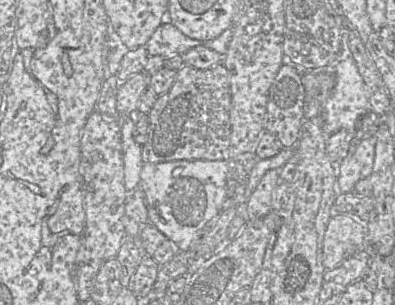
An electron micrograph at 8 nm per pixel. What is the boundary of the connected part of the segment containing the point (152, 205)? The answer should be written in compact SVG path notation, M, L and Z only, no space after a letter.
M122 116L122 145L124 159L124 183L128 193L140 187L144 193L149 222L175 243L179 251L188 250L197 233L209 220L217 217L227 200L227 176L229 160L176 160L163 163L145 163L142 146L133 138L136 122Z

